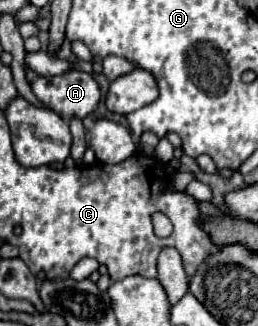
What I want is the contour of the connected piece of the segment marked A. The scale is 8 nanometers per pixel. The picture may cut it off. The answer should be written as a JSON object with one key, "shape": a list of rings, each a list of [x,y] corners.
{"shape":[[[69,71],[57,77],[39,77],[31,83],[35,95],[55,113],[63,117],[79,117],[93,113],[101,99],[101,87],[91,73]]]}

